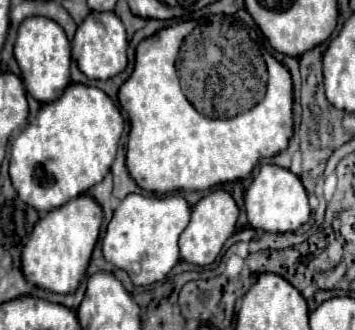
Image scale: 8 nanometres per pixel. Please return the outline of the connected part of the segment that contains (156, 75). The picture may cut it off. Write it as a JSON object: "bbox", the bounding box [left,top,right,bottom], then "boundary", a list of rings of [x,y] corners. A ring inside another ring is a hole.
{"bbox":[119,19,293,194],"boundary":[[[203,19],[181,21],[161,32],[153,34],[151,38],[145,38],[137,46],[135,56],[135,70],[129,76],[129,80],[119,88],[119,102],[129,114],[131,132],[127,140],[127,170],[131,178],[141,186],[143,190],[165,194],[173,190],[207,190],[215,184],[235,182],[243,180],[251,174],[251,170],[261,162],[269,160],[281,150],[287,148],[287,142],[293,134],[293,86],[291,86],[291,74],[289,70],[277,62],[270,53],[263,54],[267,70],[269,70],[269,82],[267,82],[267,96],[263,102],[259,102],[249,112],[235,116],[231,120],[213,120],[201,116],[189,100],[181,92],[179,78],[175,78],[175,54],[186,36],[191,34],[193,28],[203,22]]]}

